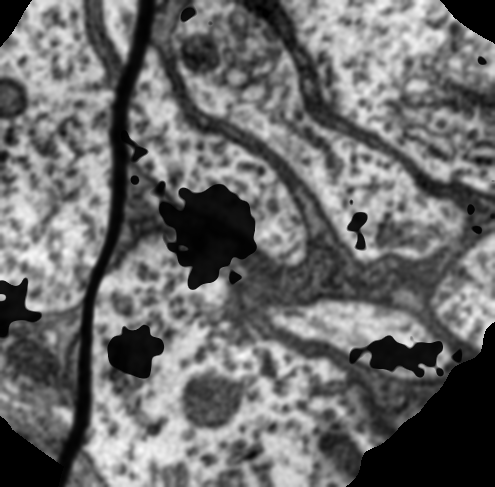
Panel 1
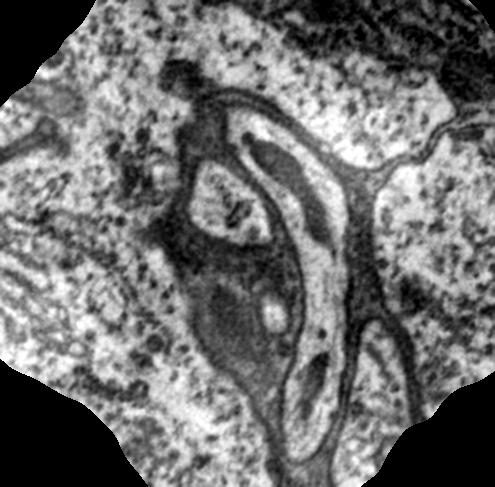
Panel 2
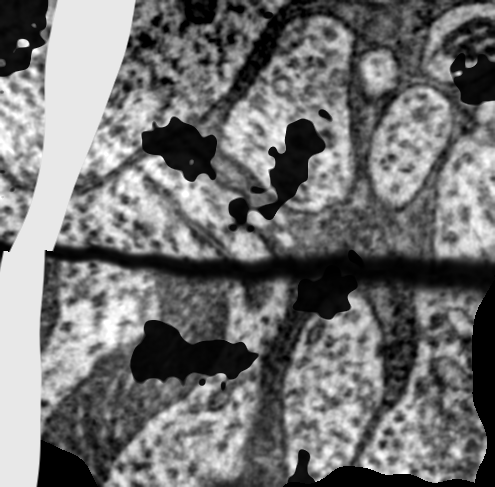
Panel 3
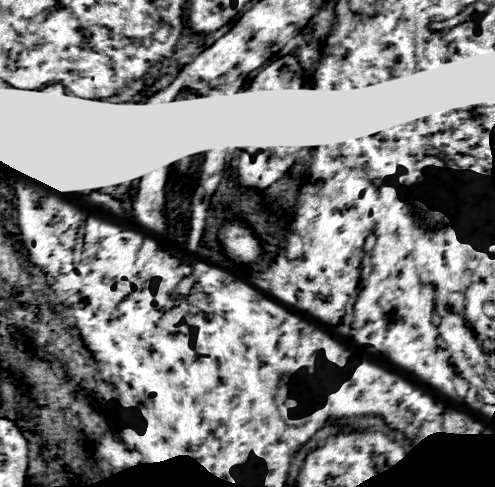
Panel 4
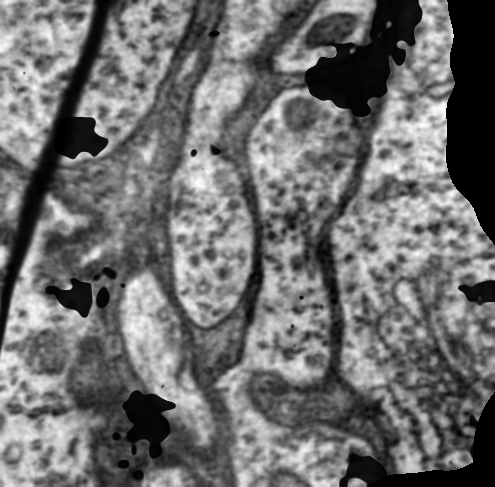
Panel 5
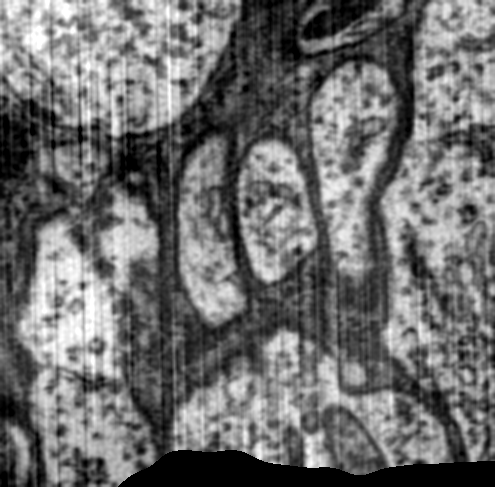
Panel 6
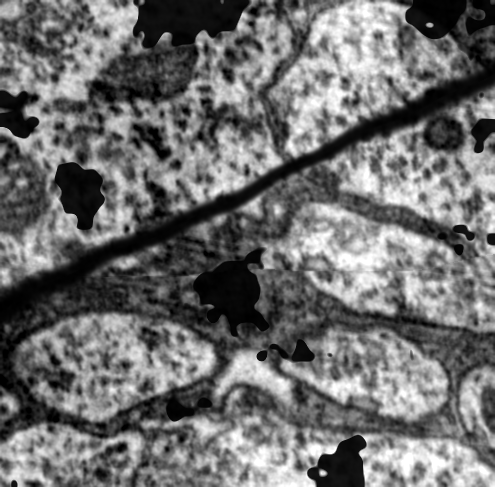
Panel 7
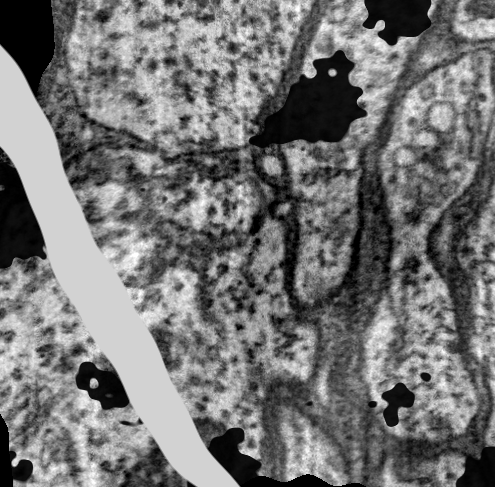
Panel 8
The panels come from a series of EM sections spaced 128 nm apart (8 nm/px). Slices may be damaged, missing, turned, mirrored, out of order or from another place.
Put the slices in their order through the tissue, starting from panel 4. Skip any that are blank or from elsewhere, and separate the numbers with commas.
4, 2, 6, 5, 1, 8, 7, 3

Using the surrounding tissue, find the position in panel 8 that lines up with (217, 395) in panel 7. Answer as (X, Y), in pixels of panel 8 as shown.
(466, 282)

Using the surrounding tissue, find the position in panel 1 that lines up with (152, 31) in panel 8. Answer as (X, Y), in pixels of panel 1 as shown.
(1, 215)

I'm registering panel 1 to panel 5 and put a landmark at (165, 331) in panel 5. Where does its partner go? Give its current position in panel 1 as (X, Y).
(283, 295)

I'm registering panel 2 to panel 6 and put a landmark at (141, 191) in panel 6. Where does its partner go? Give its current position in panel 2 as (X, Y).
(340, 136)

